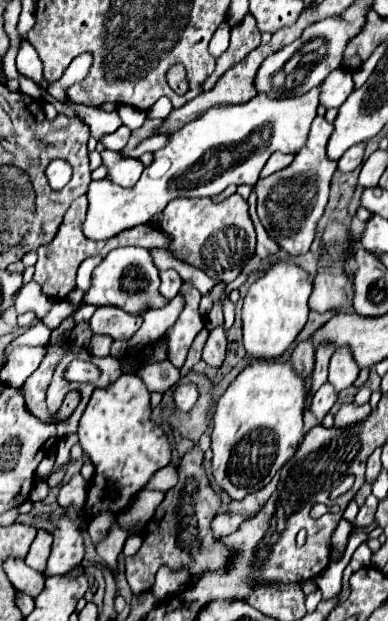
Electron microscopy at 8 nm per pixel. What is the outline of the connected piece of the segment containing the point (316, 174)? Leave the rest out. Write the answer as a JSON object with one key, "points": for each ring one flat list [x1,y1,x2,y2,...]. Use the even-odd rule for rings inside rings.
{"points":[[315,117,307,143,299,153,295,153,293,163,273,173,271,177,257,181,259,219,265,231,269,233,269,237,289,255,303,255,309,251,313,243,315,225,325,211,325,205,329,199,329,183,337,169,337,163,329,161,325,155,325,147,331,137,331,131,333,131,333,125,327,123,325,117],[307,195,311,195,311,199]]}

